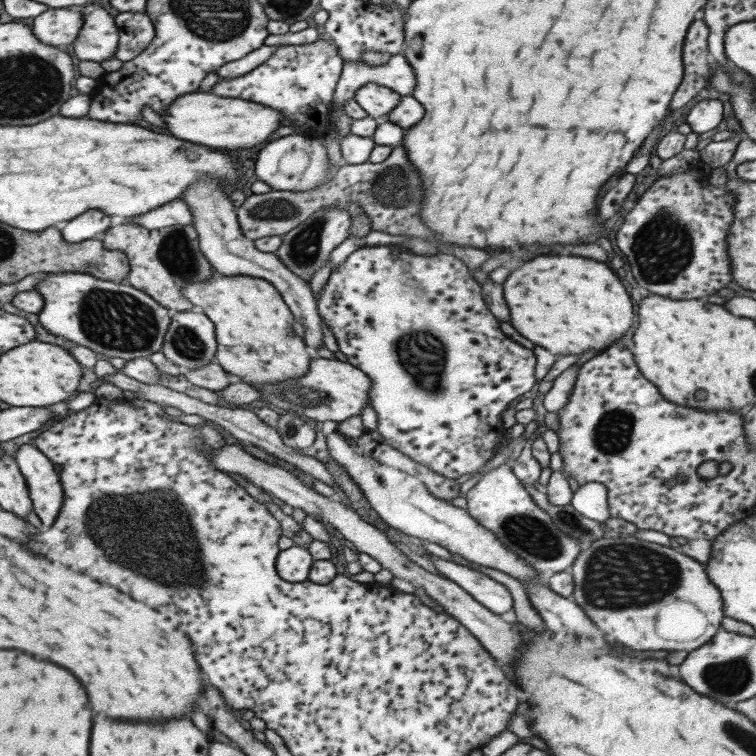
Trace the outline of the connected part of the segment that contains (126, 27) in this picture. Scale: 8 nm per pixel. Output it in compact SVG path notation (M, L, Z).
M144 12L117 13L113 22L119 35L113 58L122 62L135 58L154 36L151 21Z

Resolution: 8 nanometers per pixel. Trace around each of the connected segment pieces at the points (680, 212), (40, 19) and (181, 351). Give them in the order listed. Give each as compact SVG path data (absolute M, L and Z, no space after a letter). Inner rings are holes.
M692 166L682 172L663 175L626 207L616 235L617 247L625 255L633 279L642 293L685 301L715 294L732 280L725 238L730 230L729 224L732 224L735 199L725 187L709 185L707 174L707 171L697 173Z
M47 8L32 18L31 29L35 38L43 44L62 48L71 44L83 26L79 8Z
M198 309L172 312L169 326L159 351L167 361L177 365L182 371L196 370L213 363L216 351L213 323Z

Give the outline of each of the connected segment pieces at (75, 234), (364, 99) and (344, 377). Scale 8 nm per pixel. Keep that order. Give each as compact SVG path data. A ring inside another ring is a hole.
M89 210L77 218L71 218L69 222L60 225L59 229L62 240L75 244L100 237L110 227L109 224L111 220L105 212Z
M365 83L354 92L353 100L365 110L369 116L386 115L399 103L400 95L377 83Z
M310 358L307 374L303 377L287 378L279 383L263 383L253 386L261 397L261 402L269 402L277 408L291 410L298 415L312 419L315 422L332 420L342 421L353 415L361 416L361 409L369 405L369 387L371 382L365 374L347 362L328 360L325 358Z

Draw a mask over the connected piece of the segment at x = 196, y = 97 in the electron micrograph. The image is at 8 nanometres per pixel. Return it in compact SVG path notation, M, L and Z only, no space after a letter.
M201 90L177 96L165 110L158 114L165 130L175 138L212 149L233 150L261 143L281 127L283 118L279 110L239 98L220 97Z

